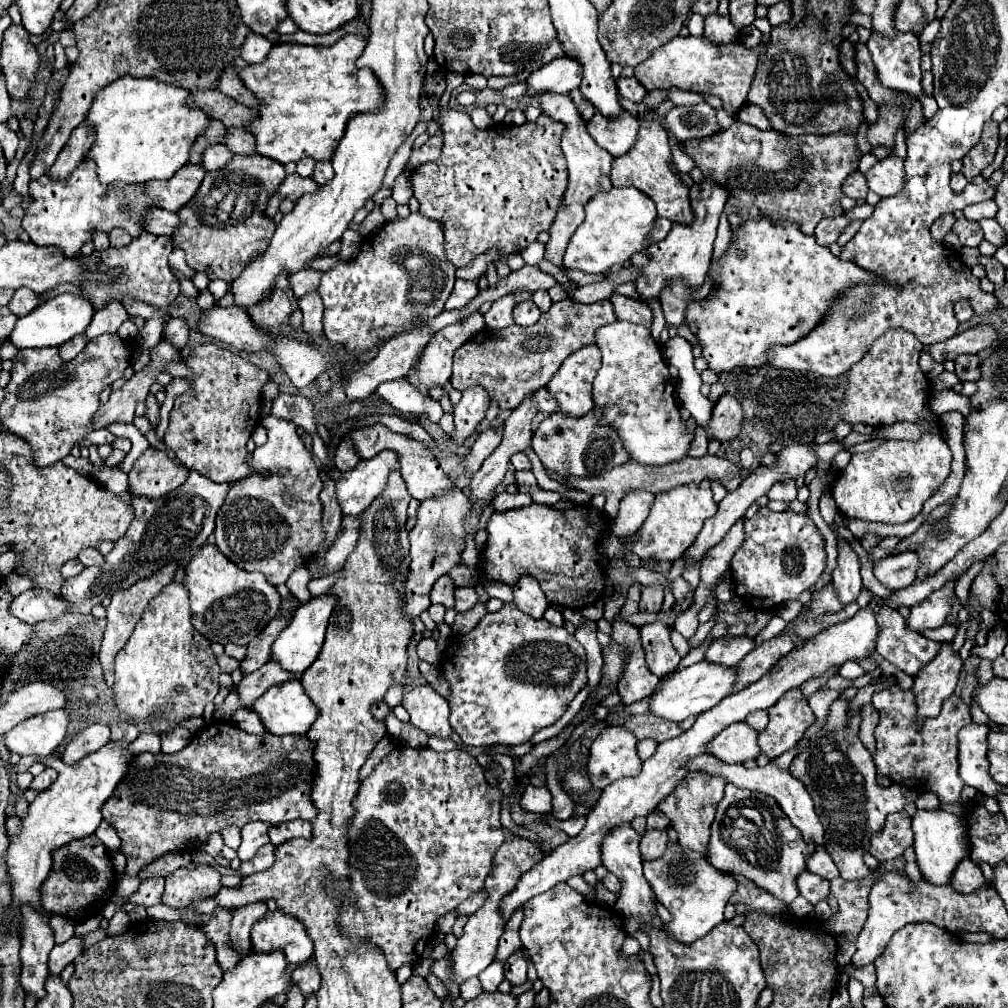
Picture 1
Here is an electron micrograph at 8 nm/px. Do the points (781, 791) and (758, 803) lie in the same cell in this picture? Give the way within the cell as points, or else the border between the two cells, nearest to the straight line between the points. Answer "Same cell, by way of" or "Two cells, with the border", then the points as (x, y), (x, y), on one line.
Two cells, with the border (728, 783), (734, 784), (739, 788), (759, 791), (767, 796), (772, 796), (781, 807), (781, 810), (789, 817), (793, 826), (798, 828)

